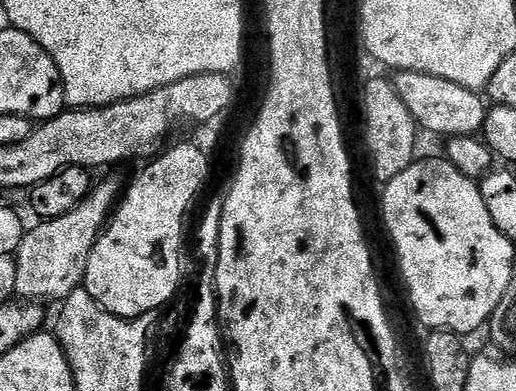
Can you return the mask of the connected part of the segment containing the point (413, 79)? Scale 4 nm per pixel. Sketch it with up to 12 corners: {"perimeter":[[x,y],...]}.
{"perimeter":[[427,72],[391,81],[424,133],[448,140],[484,131],[478,91]]}

